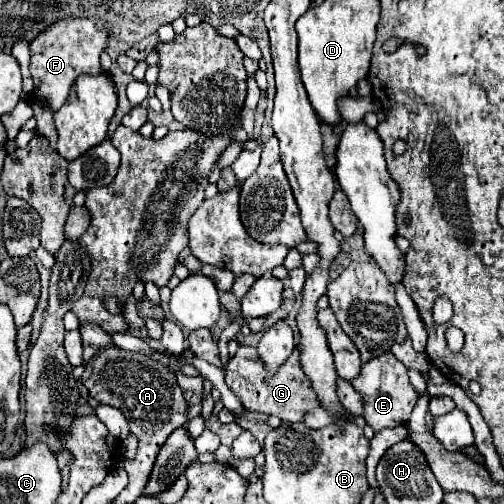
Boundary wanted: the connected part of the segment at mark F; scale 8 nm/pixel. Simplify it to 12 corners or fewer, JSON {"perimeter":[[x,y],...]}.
{"perimeter":[[64,17],[30,43],[32,105],[56,113],[102,71],[106,23]]}

